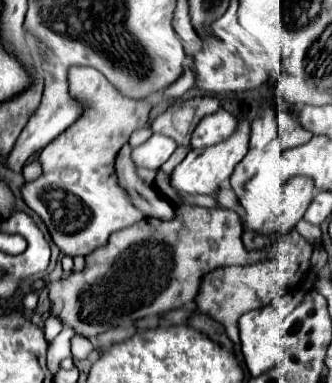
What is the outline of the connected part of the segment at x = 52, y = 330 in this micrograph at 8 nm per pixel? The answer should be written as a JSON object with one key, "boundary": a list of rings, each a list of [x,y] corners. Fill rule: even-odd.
{"boundary":[[[49,317],[47,323],[45,323],[45,339],[53,341],[53,339],[61,333],[63,327],[65,327],[65,325],[61,325],[61,321],[57,321],[57,317]]]}

